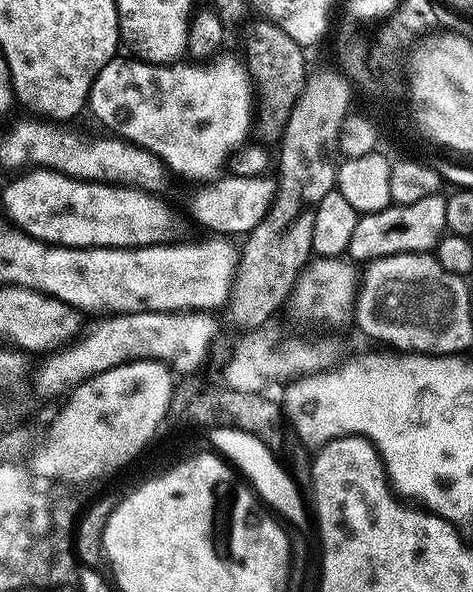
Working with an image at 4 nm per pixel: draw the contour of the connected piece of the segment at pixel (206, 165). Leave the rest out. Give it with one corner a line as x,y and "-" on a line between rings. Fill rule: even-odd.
134,56
126,57
111,58
109,64
97,72
91,85
89,114
91,110
92,116
107,129
104,131
153,152
180,179
214,179
222,171
219,169
223,162
225,166
231,155
248,141
253,128
253,87
246,65
240,59
238,62
224,56
214,57
207,65
189,66
141,62

